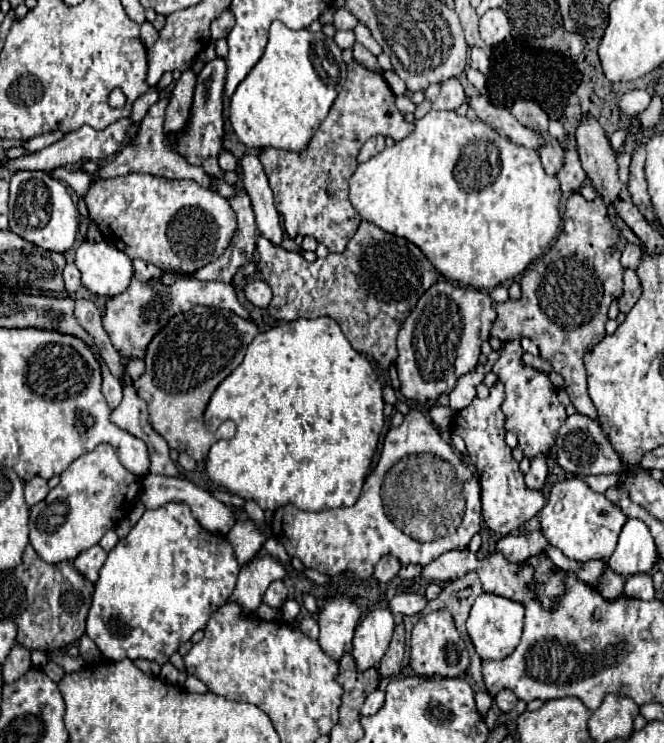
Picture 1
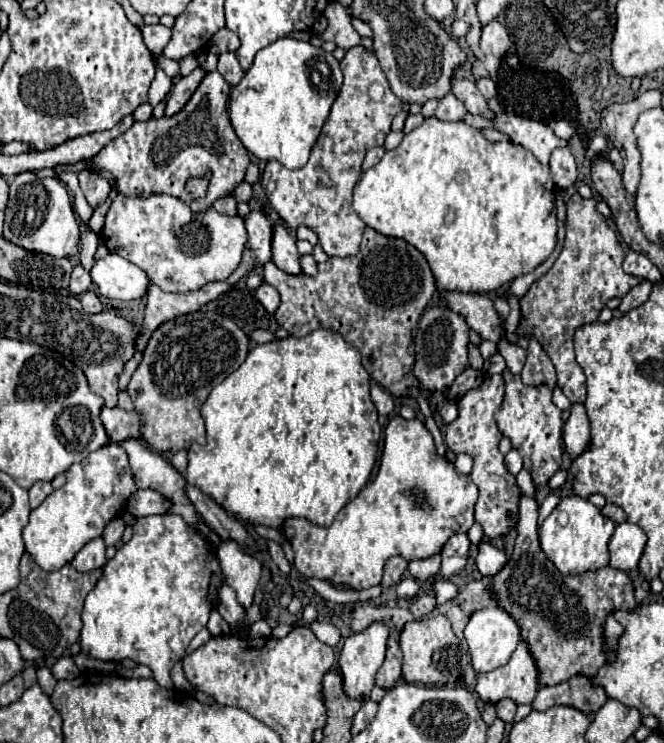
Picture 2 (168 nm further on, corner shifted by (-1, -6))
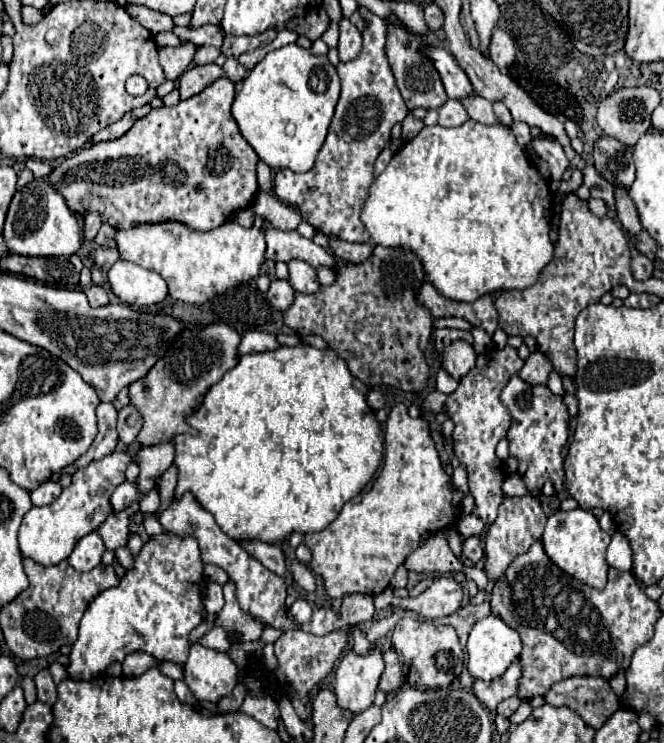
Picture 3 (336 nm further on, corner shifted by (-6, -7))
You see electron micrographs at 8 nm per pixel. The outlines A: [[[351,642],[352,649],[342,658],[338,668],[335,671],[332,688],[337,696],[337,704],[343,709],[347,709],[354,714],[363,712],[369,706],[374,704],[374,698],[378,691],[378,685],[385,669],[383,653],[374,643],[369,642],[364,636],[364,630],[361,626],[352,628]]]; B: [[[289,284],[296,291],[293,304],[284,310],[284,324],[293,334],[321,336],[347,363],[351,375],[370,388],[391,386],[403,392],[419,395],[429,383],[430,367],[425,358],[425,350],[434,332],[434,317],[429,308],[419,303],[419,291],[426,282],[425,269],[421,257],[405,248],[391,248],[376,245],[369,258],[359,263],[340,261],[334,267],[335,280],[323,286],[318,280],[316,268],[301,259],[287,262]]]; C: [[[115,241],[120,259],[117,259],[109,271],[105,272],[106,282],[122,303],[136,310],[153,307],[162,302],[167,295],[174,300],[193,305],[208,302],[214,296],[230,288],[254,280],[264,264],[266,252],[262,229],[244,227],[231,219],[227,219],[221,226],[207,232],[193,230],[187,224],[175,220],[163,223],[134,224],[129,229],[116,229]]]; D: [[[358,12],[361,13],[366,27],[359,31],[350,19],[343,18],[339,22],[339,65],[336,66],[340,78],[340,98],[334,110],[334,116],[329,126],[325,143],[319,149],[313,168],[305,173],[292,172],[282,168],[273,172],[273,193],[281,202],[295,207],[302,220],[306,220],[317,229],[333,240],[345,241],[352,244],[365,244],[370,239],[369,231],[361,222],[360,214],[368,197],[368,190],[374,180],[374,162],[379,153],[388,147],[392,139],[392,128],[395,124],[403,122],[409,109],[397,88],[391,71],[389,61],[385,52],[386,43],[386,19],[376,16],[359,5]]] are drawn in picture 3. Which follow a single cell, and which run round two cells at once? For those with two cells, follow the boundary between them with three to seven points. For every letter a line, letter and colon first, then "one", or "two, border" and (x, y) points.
A: two, border (372, 643), (369, 651), (365, 654), (357, 653), (352, 648)
B: two, border (321, 285), (314, 292), (310, 293), (296, 291)
C: two, border (120, 259), (127, 259), (142, 267), (156, 271), (166, 284), (168, 294)
D: two, border (362, 31), (361, 48), (358, 54), (352, 59), (340, 61)

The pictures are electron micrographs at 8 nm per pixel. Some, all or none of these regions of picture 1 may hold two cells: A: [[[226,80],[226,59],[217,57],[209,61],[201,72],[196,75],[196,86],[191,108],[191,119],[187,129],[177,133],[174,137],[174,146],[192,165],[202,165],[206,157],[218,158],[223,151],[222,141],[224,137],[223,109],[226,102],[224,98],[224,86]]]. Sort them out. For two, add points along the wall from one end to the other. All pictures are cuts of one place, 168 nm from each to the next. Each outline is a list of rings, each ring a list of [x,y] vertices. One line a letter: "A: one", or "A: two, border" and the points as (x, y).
A: one

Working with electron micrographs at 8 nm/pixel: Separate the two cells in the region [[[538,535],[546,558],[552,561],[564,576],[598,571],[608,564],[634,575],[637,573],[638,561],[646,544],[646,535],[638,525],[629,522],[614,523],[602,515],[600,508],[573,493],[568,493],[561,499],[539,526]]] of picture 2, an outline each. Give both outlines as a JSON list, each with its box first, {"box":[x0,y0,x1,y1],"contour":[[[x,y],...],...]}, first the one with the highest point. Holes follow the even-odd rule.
[{"box":[539,493,617,576],"contour":[[[568,493],[539,526],[540,547],[564,576],[598,571],[609,564],[608,542],[616,527],[617,523],[602,515],[589,500]]]},{"box":[608,522,646,575],"contour":[[[629,522],[617,524],[608,542],[609,565],[631,575],[636,574],[644,544],[646,535],[638,525]]]}]

